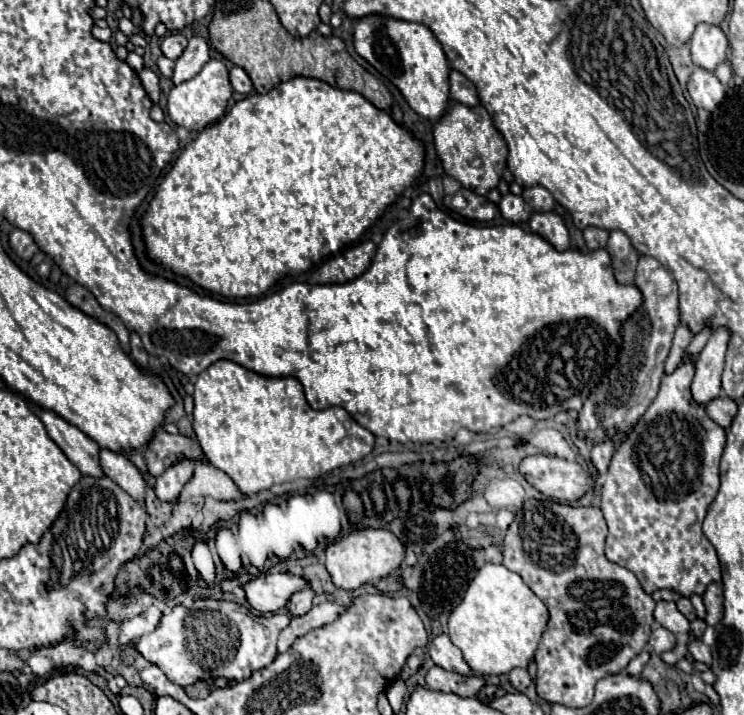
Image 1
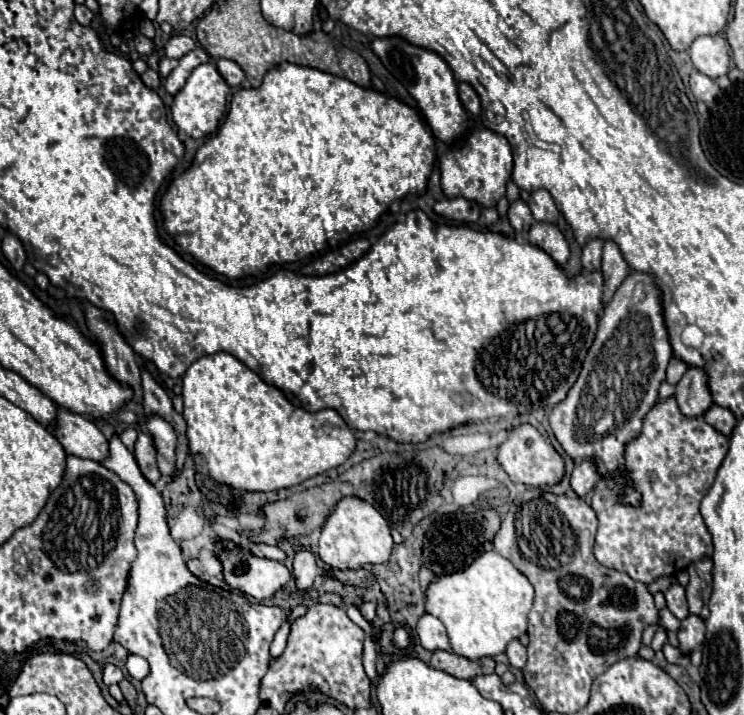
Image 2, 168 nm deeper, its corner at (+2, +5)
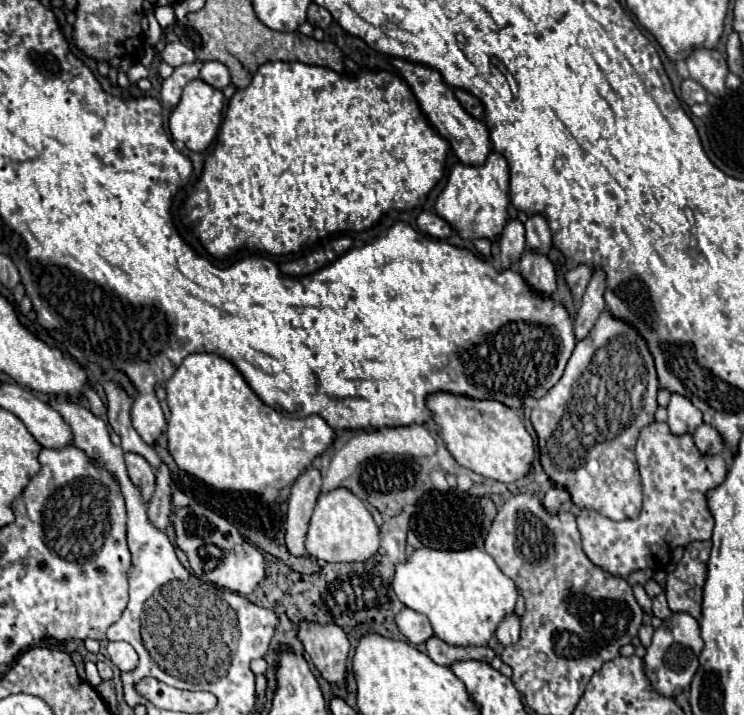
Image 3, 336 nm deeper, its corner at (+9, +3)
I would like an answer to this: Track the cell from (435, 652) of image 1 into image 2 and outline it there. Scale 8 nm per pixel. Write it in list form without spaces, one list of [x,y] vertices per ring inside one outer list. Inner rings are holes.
[[[431,614],[421,616],[421,620],[417,622],[417,636],[419,636],[421,646],[429,652],[437,652],[437,650],[451,652],[451,644],[449,644],[445,626],[441,624],[439,618]]]

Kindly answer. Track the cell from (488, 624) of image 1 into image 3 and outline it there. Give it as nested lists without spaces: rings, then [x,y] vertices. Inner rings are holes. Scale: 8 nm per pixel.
[[[420,546],[416,548],[406,562],[396,566],[394,572],[394,582],[392,588],[398,596],[398,600],[420,612],[426,614],[434,634],[442,638],[448,644],[460,644],[460,646],[486,646],[492,634],[496,632],[500,620],[514,610],[516,598],[518,598],[518,588],[516,584],[500,572],[496,566],[494,558],[478,548],[466,548],[466,550],[438,550],[438,548],[426,548]]]

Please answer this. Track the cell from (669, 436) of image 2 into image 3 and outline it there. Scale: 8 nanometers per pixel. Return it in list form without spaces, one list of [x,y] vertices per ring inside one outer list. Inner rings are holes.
[[[658,422],[640,432],[636,462],[644,490],[644,504],[638,518],[614,522],[594,510],[580,510],[578,514],[578,530],[586,556],[602,570],[622,578],[642,568],[664,570],[674,548],[694,540],[710,540],[714,518],[708,510],[706,494],[718,488],[728,474],[722,456],[700,454],[690,434],[674,436],[668,424]]]

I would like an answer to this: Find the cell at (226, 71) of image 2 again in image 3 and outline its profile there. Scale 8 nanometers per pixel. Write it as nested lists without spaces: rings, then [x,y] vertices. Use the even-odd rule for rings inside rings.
[[[204,62],[200,68],[200,80],[204,80],[206,84],[222,90],[230,84],[230,74],[228,68],[222,62]]]

